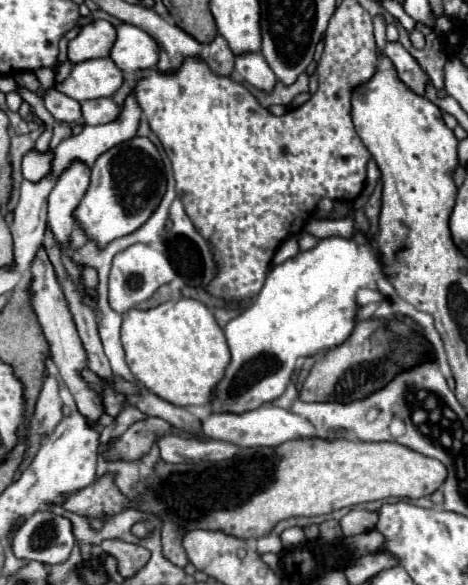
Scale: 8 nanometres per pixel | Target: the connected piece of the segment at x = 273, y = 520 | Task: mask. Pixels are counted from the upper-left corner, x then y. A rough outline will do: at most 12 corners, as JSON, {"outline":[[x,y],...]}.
{"outline":[[397,442],[243,448],[157,462],[127,500],[103,474],[65,510],[249,540],[277,522],[431,496],[447,468]]}

